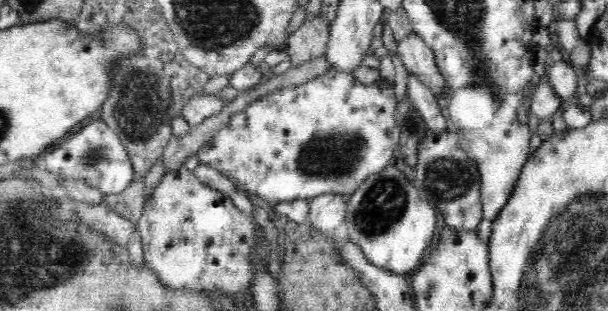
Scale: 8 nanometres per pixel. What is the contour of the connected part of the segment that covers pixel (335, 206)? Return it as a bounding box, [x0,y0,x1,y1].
[309,194,347,233]

